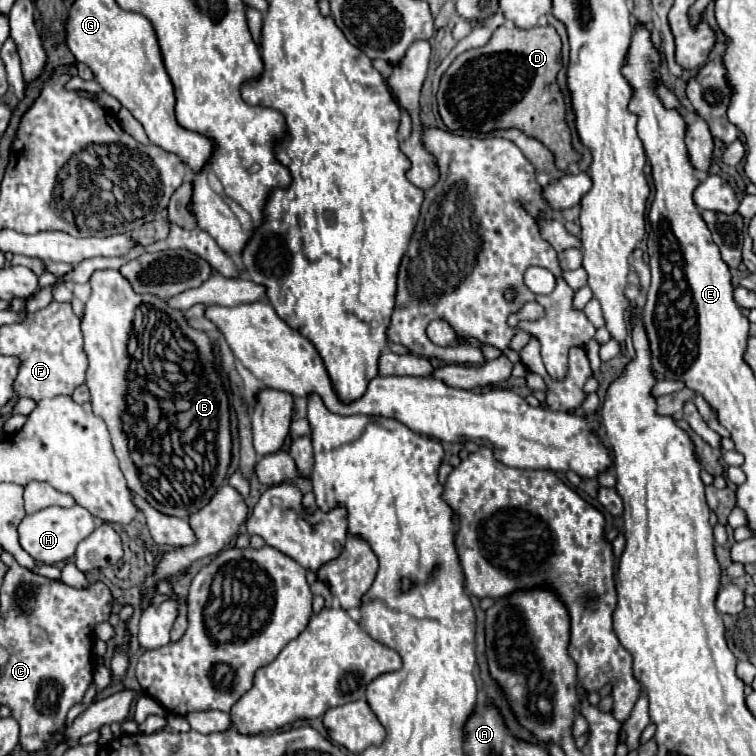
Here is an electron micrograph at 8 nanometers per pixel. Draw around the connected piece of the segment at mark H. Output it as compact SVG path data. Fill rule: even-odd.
M80 505L74 507L46 507L34 515L26 515L22 523L18 525L20 533L20 543L22 547L38 561L38 563L48 563L56 565L60 561L66 561L74 555L76 545L86 539L94 531L94 517L90 511L86 511Z

